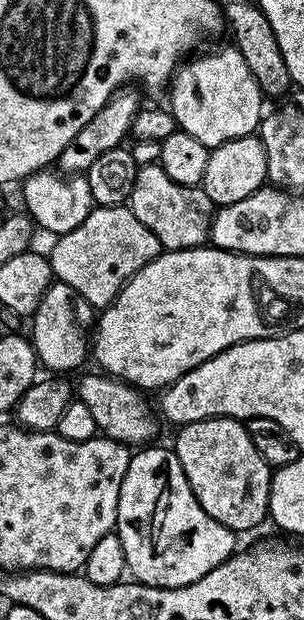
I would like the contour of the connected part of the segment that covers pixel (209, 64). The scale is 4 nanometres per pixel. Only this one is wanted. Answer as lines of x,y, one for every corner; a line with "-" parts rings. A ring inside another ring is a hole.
228,44
221,50
212,50
195,58
188,60
193,62
185,61
177,69
170,83
170,109
177,127
194,136
194,140
202,140
202,144
209,148
255,135
262,119
260,109
266,98
235,45

